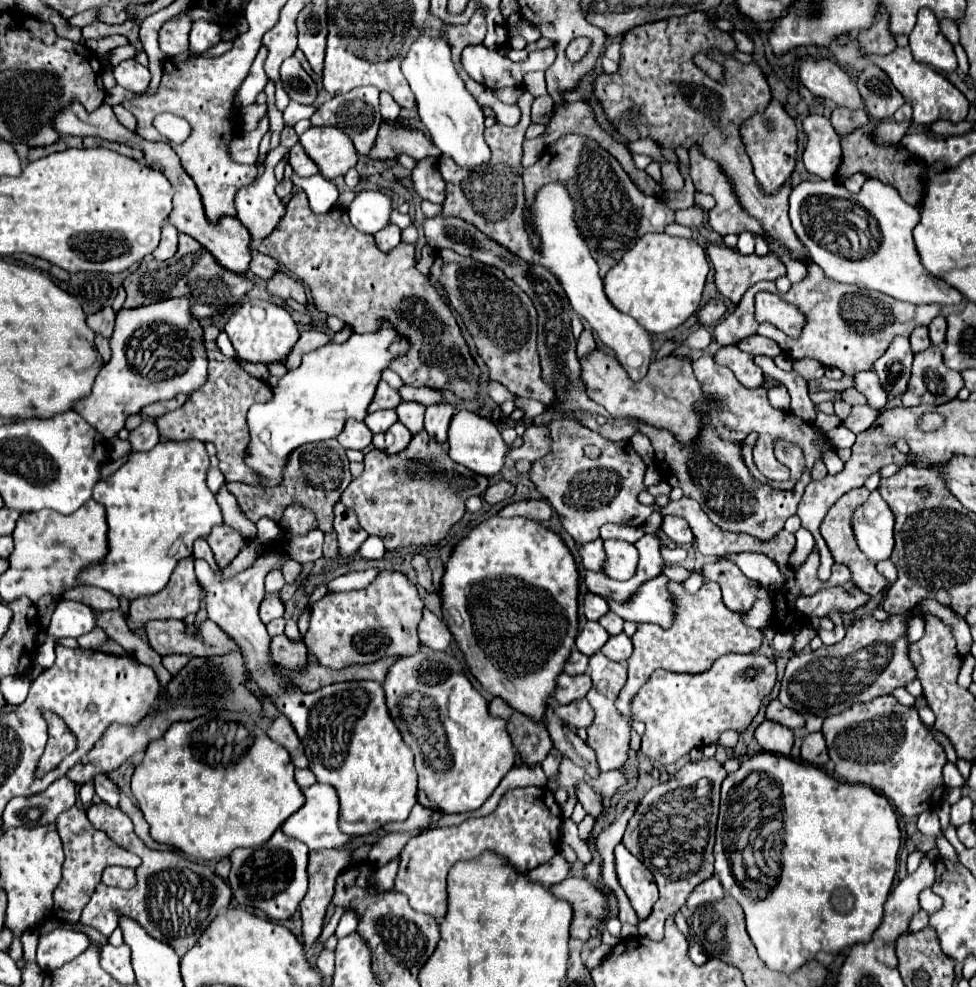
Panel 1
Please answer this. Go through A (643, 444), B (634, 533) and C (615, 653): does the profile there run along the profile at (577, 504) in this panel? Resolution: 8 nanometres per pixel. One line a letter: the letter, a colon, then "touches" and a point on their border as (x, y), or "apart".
A: touches (637, 453)
B: touches (617, 524)
C: apart

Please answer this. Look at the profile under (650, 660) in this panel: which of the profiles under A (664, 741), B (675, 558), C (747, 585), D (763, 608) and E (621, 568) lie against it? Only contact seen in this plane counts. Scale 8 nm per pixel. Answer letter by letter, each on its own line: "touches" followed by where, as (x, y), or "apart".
A: touches (685, 672)
B: apart
C: touches (722, 597)
D: touches (749, 626)
E: apart

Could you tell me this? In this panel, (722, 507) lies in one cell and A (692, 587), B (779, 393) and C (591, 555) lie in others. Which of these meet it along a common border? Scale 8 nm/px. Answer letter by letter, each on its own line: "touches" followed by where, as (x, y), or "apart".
A: apart
B: touches (772, 404)
C: apart

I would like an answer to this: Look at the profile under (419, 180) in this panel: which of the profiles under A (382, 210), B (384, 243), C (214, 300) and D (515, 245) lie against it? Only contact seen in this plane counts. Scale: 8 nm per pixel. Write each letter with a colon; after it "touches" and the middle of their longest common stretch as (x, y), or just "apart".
A: apart
B: apart
C: apart
D: touches (441, 177)

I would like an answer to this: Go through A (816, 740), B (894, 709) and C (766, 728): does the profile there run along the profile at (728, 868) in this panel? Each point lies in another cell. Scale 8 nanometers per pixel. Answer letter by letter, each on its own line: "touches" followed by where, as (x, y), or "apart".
A: touches (812, 764)
B: touches (872, 789)
C: touches (776, 753)

